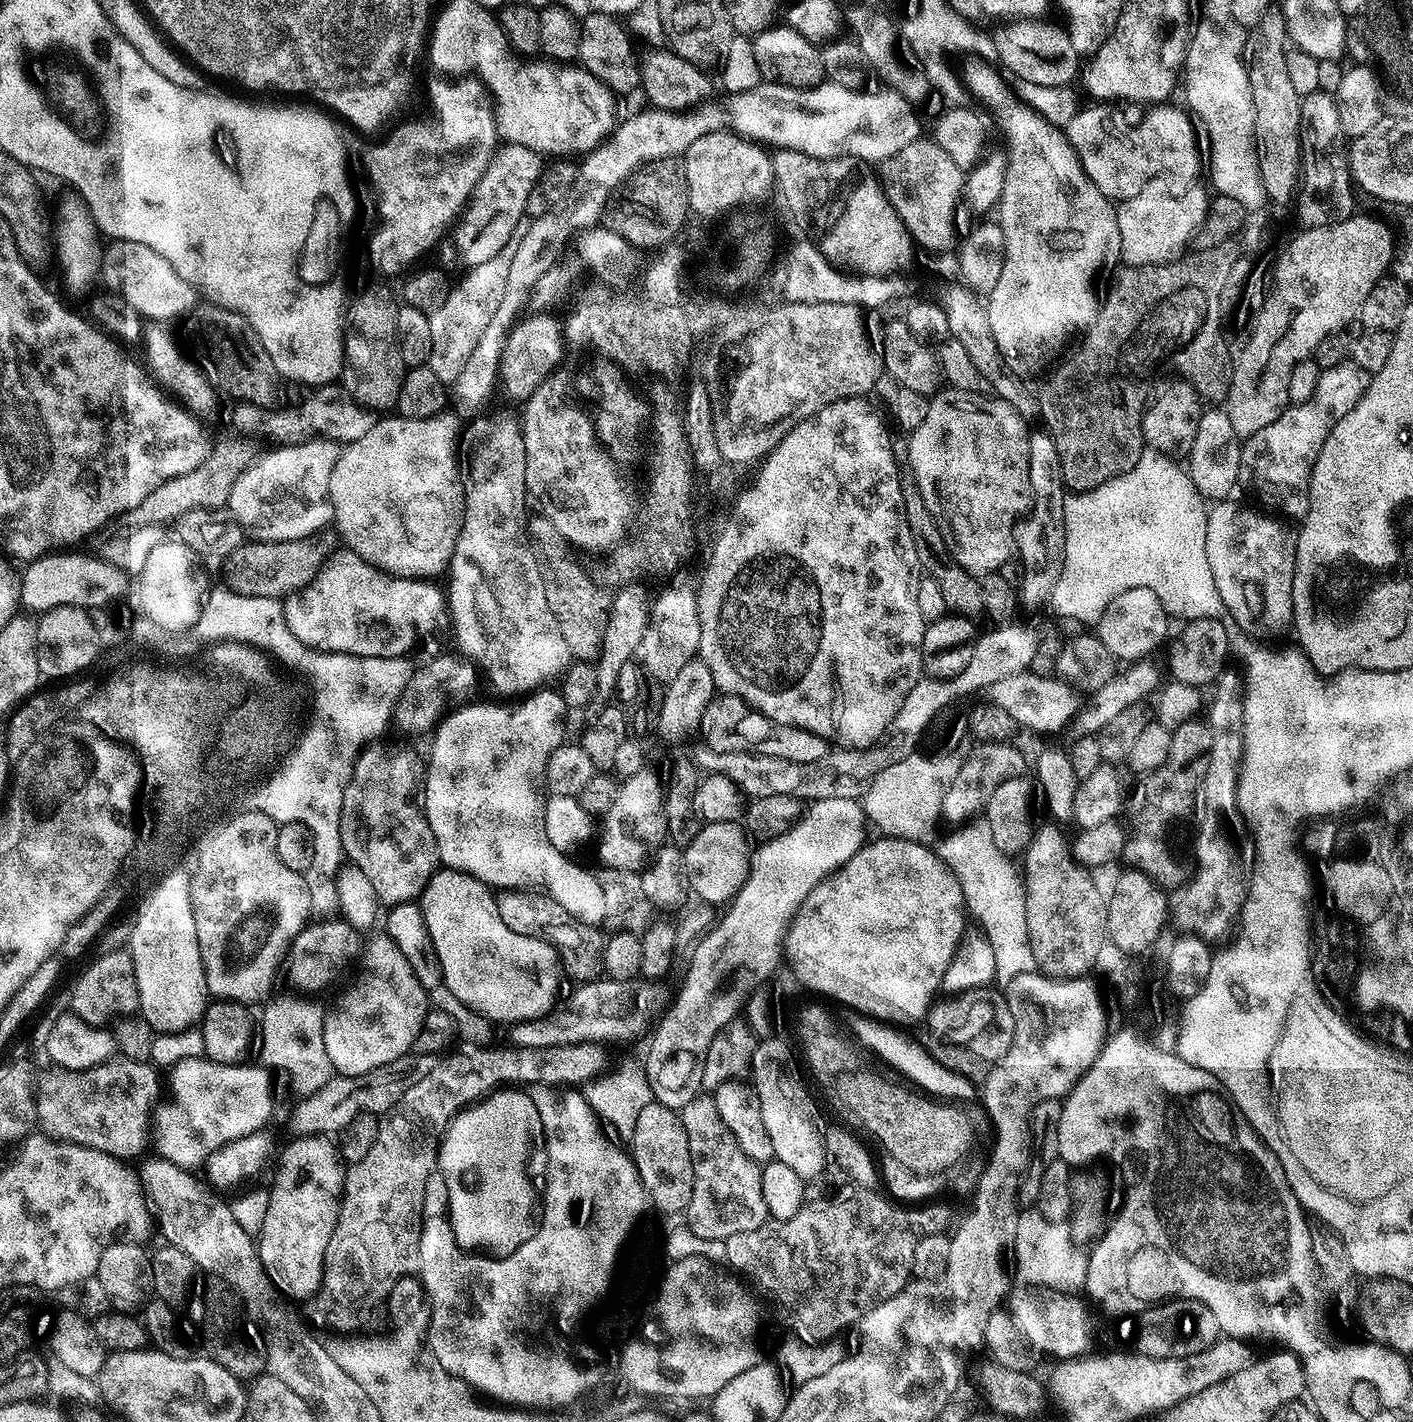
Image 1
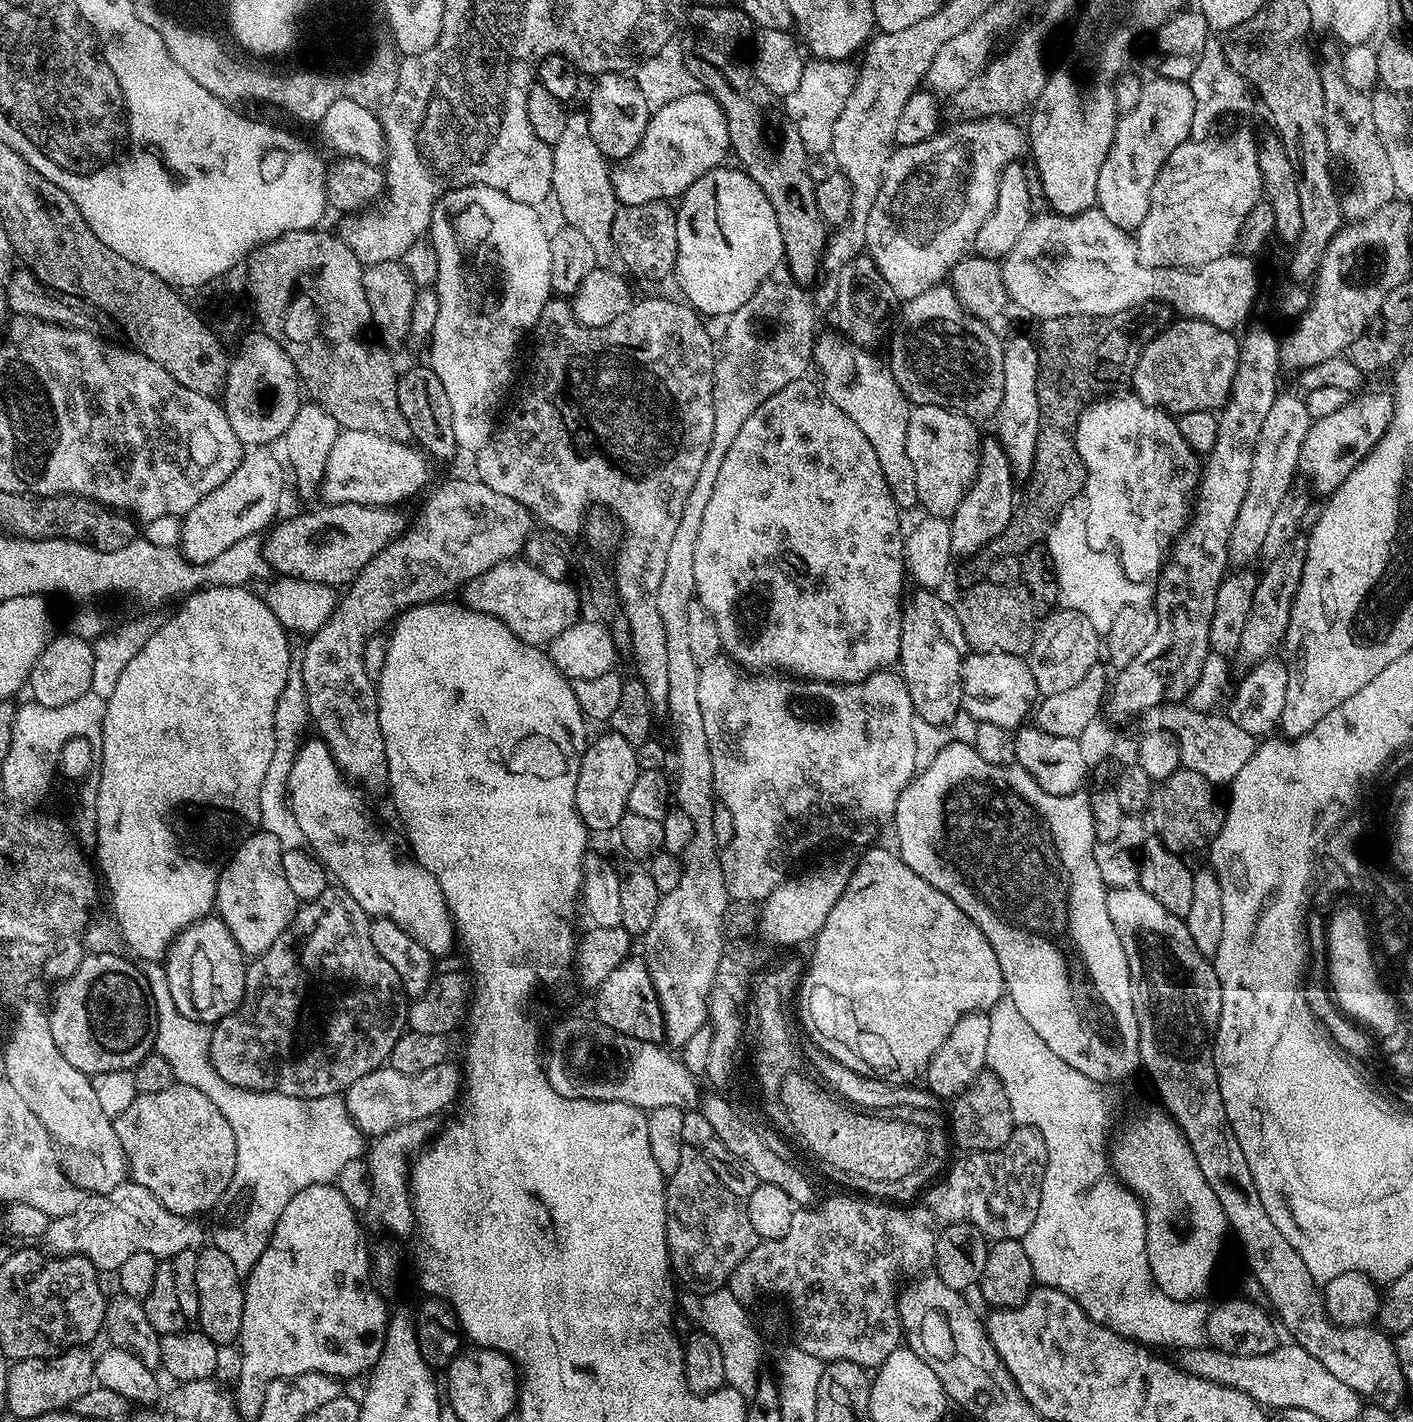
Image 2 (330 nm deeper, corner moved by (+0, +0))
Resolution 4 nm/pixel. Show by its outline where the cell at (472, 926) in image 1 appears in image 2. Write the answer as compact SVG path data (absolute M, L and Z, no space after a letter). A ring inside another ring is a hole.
M305 739L301 743L288 775L288 786L290 807L298 826L302 826L307 847L331 873L335 883L345 888L350 898L354 898L354 902L358 902L358 906L362 906L362 910L366 910L369 917L398 922L398 926L402 926L402 930L406 930L406 934L410 934L414 942L422 942L422 946L426 946L426 950L434 958L446 955L451 950L452 943L457 943L458 933L438 882L417 862L403 835L395 836L372 821L367 802L360 800L361 793L341 772L323 740Z

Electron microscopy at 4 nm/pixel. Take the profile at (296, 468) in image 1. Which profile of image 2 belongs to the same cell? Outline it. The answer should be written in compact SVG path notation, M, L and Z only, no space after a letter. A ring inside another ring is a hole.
M344 430L341 431L340 435L336 437L334 446L330 446L330 458L326 458L324 480L320 483L318 492L321 497L323 495L325 496L325 501L327 501L328 504L370 504L373 506L400 506L400 503L402 503L403 500L408 500L411 498L411 496L418 495L420 491L423 493L425 489L429 487L428 463L430 463L429 457L425 455L425 453L421 451L419 447L413 446L411 443L403 444L397 440L391 440L385 436L370 434L369 432L363 432L362 430L354 430L353 432Z

